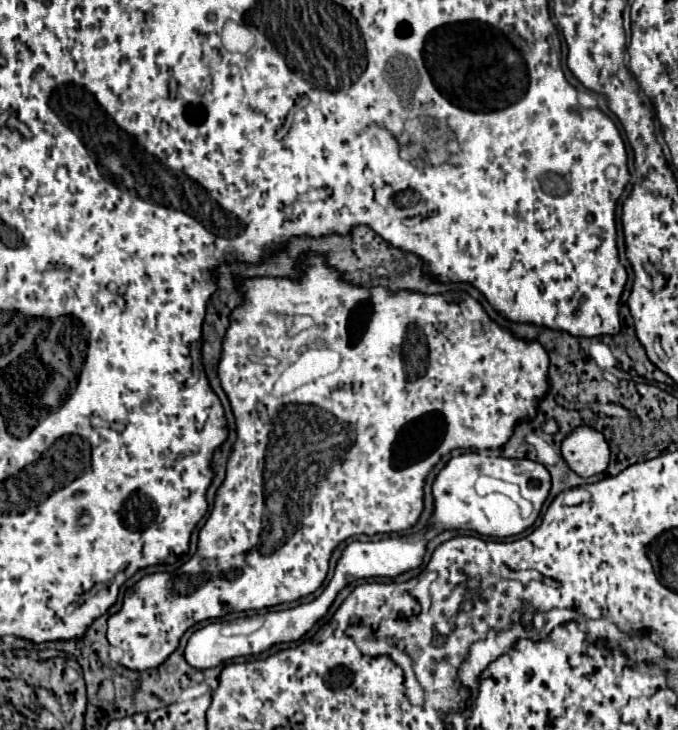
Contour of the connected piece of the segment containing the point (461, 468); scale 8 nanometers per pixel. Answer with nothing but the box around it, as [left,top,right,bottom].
[429,452,551,538]

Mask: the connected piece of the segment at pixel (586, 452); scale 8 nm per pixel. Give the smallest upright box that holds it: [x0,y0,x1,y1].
[561,426,607,476]

